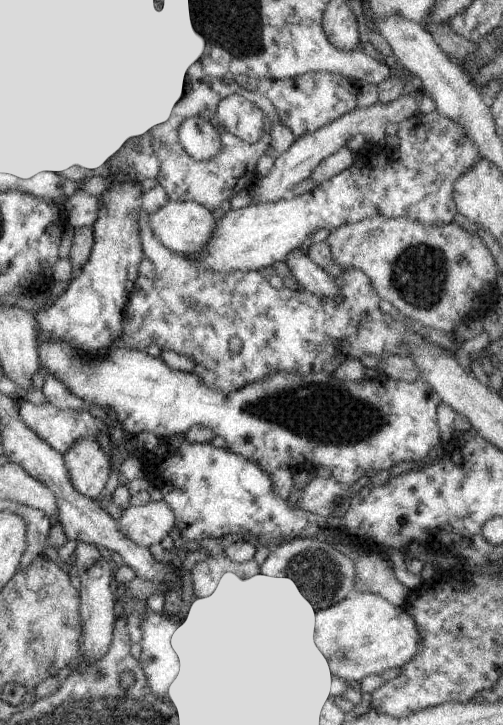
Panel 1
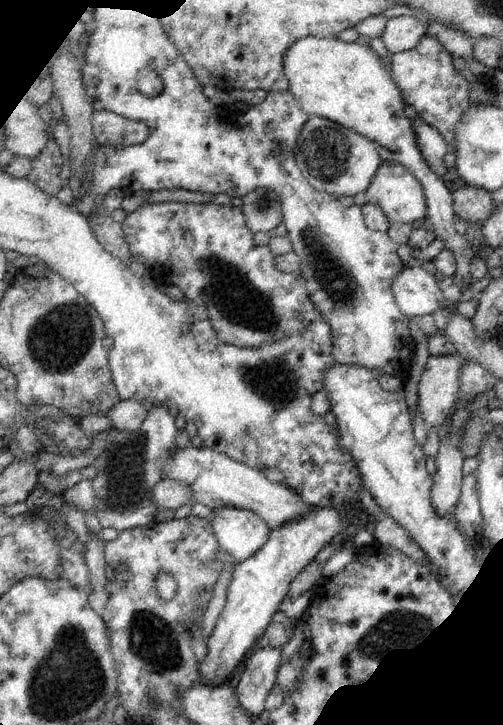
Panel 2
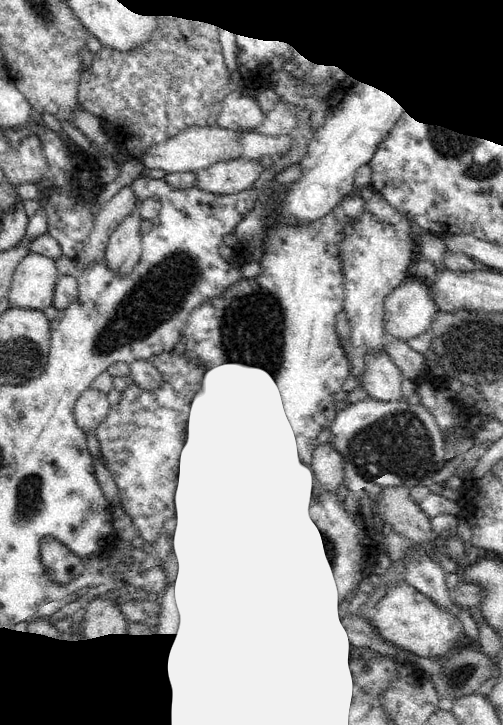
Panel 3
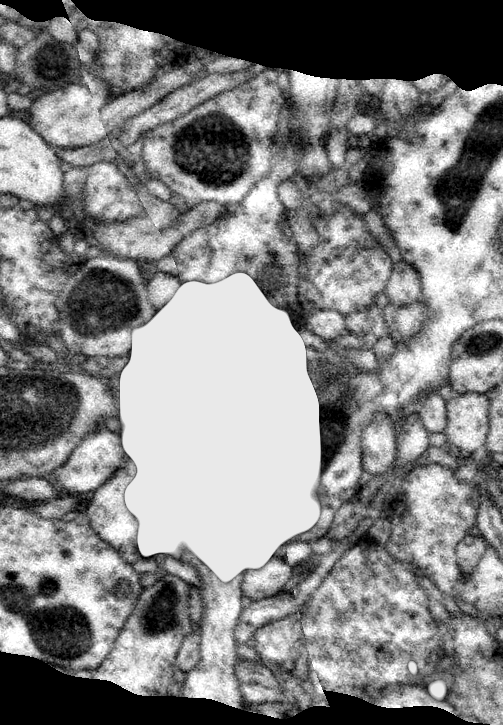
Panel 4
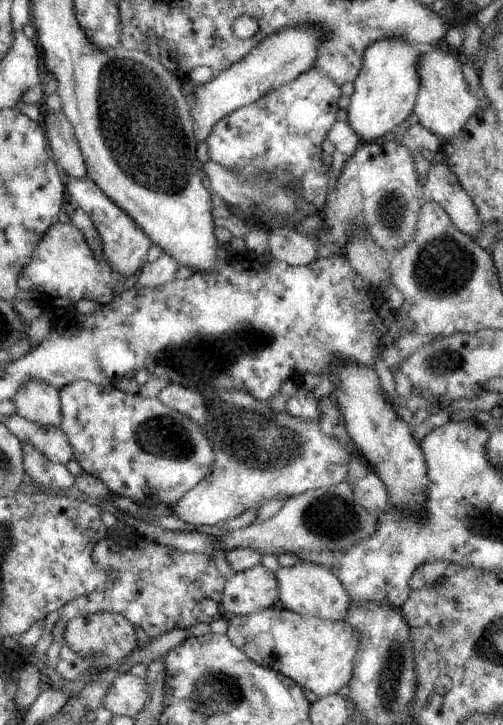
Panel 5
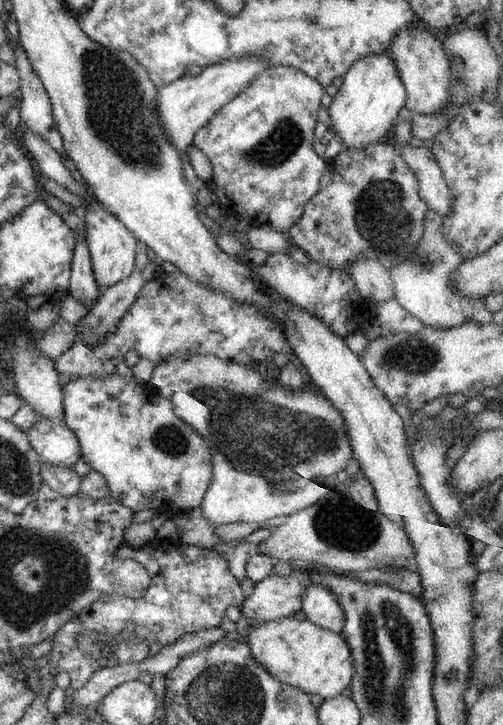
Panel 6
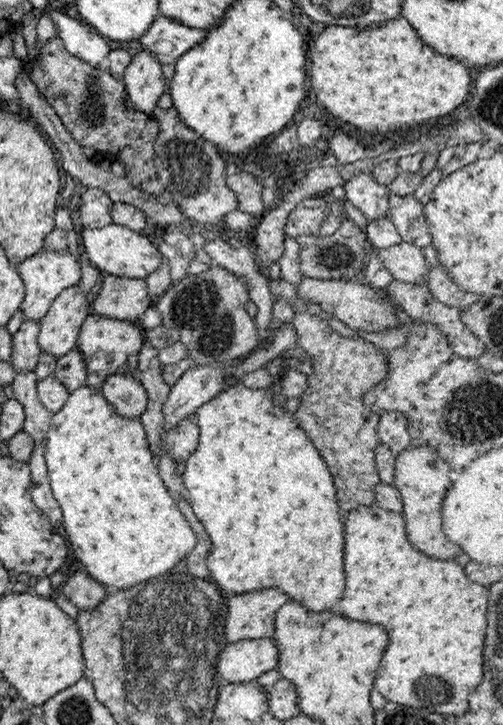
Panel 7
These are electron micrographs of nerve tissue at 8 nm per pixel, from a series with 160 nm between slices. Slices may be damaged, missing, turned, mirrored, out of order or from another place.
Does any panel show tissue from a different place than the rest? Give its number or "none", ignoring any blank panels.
7

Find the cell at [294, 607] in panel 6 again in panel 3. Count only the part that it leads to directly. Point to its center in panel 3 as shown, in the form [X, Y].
[32, 286]

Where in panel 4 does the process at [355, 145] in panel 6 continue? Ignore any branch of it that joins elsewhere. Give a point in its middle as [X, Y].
[5, 155]

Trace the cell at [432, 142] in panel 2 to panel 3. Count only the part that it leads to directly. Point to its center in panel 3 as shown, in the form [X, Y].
[13, 223]

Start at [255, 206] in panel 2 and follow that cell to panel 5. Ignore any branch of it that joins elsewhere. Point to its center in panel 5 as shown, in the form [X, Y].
[370, 492]

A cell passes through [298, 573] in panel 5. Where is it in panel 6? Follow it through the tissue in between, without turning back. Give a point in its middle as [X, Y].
[319, 606]

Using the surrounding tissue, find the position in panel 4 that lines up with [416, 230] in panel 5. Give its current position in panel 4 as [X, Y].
[168, 158]

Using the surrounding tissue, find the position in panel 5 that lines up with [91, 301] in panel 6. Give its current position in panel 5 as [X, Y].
[103, 306]

